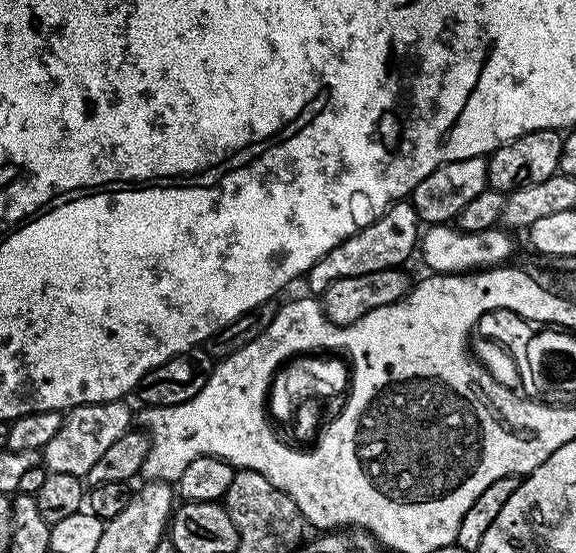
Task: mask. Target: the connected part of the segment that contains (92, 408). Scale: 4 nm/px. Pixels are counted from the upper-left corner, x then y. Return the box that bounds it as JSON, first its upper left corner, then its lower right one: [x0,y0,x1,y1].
[40,402,131,477]

